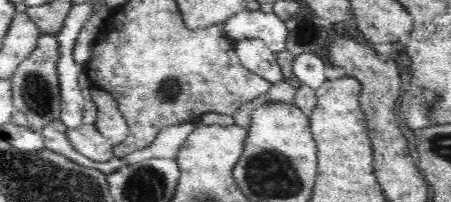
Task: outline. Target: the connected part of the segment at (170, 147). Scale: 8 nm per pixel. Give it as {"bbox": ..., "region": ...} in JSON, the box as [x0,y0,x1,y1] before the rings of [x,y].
{"bbox":[130,122,196,162],"region":[[[189,122],[162,128],[151,146],[132,152],[130,162],[149,160],[153,156],[176,159],[181,145],[196,126],[196,122]]]}

